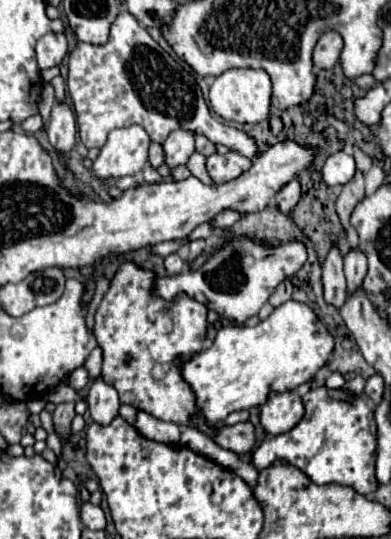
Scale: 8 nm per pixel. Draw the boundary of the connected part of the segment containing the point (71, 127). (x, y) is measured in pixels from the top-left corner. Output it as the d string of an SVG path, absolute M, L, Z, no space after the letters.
M55 103L53 113L51 113L51 121L47 127L47 135L51 145L59 151L59 153L69 153L75 147L75 139L77 139L77 127L75 127L75 117L73 111L67 107L67 103Z

